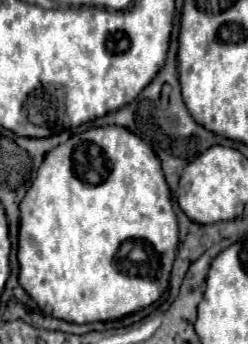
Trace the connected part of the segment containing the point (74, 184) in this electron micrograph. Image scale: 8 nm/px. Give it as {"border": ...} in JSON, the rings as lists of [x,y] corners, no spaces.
{"border":[[[101,126],[53,148],[20,204],[19,282],[43,314],[65,322],[117,320],[153,304],[169,286],[179,230],[159,158],[123,126]]]}

